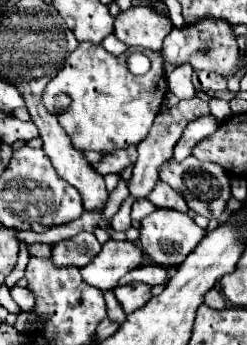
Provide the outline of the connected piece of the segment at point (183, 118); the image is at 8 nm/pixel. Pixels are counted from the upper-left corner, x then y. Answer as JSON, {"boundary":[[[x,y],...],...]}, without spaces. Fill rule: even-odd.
{"boundary":[[[194,97],[194,99],[190,99],[190,101],[180,101],[176,107],[162,109],[162,111],[156,115],[154,125],[152,125],[148,137],[146,137],[142,143],[138,143],[138,153],[140,153],[140,155],[138,155],[138,161],[136,161],[136,165],[134,165],[132,177],[130,177],[130,181],[128,181],[128,189],[130,189],[130,195],[132,195],[132,197],[136,197],[136,199],[146,197],[146,195],[154,189],[154,185],[156,185],[156,181],[158,181],[158,167],[160,167],[164,161],[170,159],[172,149],[174,149],[174,145],[178,143],[178,137],[182,135],[184,127],[186,127],[190,121],[198,119],[200,115],[204,115],[204,113],[208,113],[208,111],[210,111],[210,109],[208,109],[206,101]]]}

